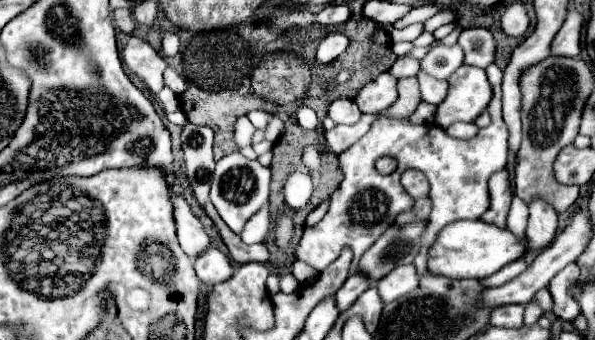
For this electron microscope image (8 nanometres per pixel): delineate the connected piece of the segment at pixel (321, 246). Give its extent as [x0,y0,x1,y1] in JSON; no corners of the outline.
[296,63,508,275]

